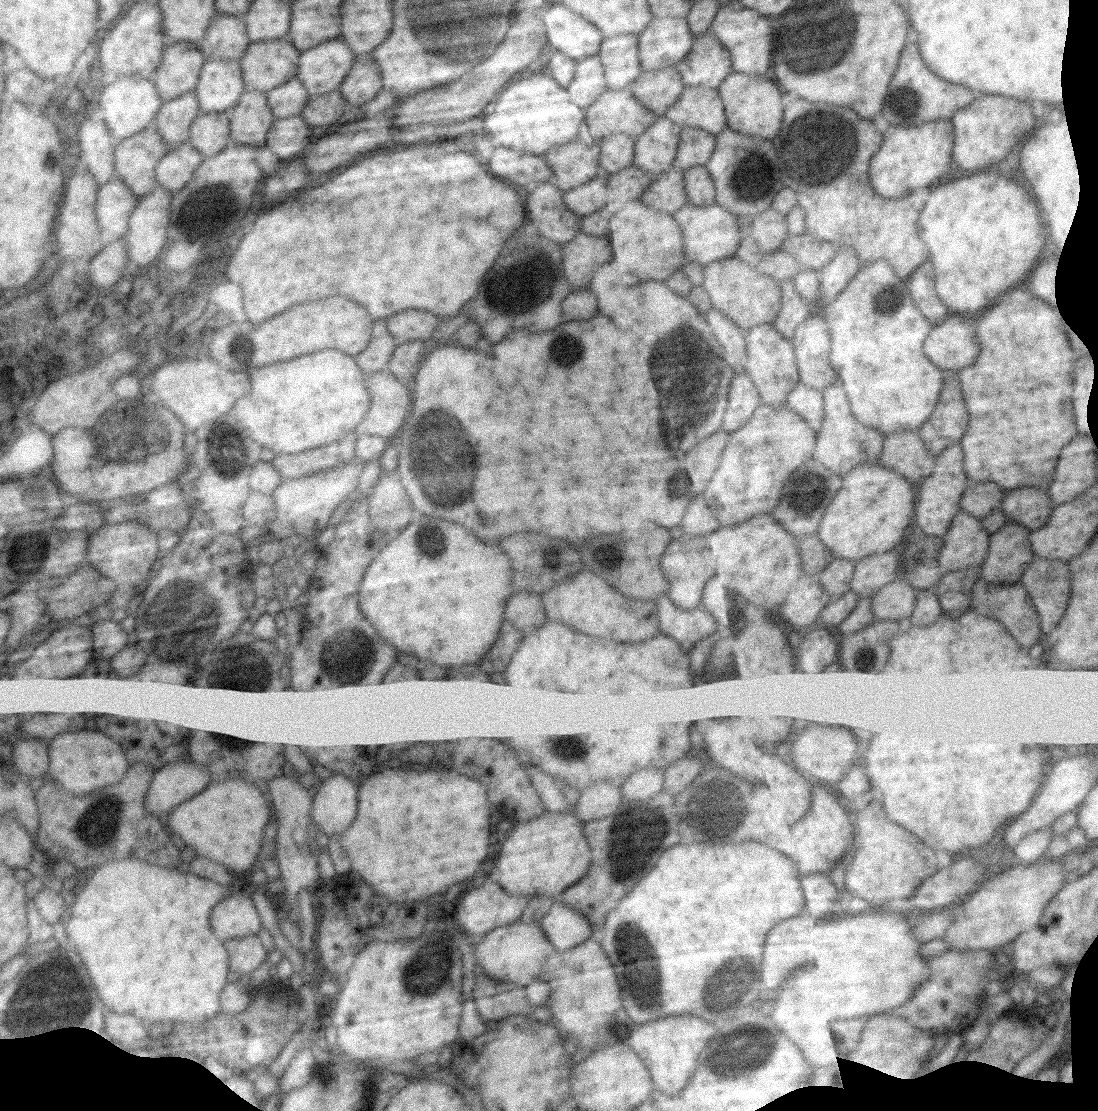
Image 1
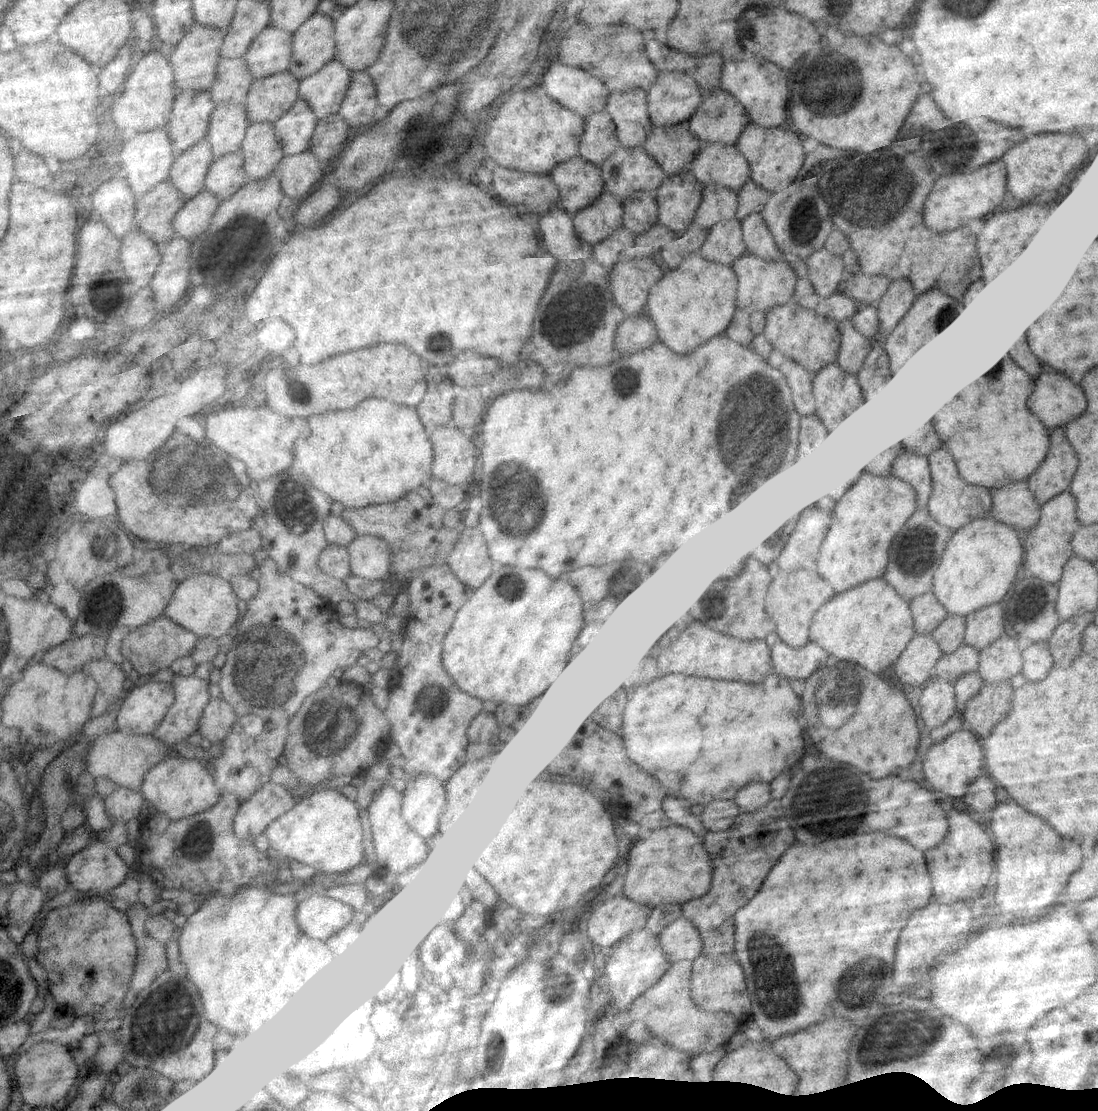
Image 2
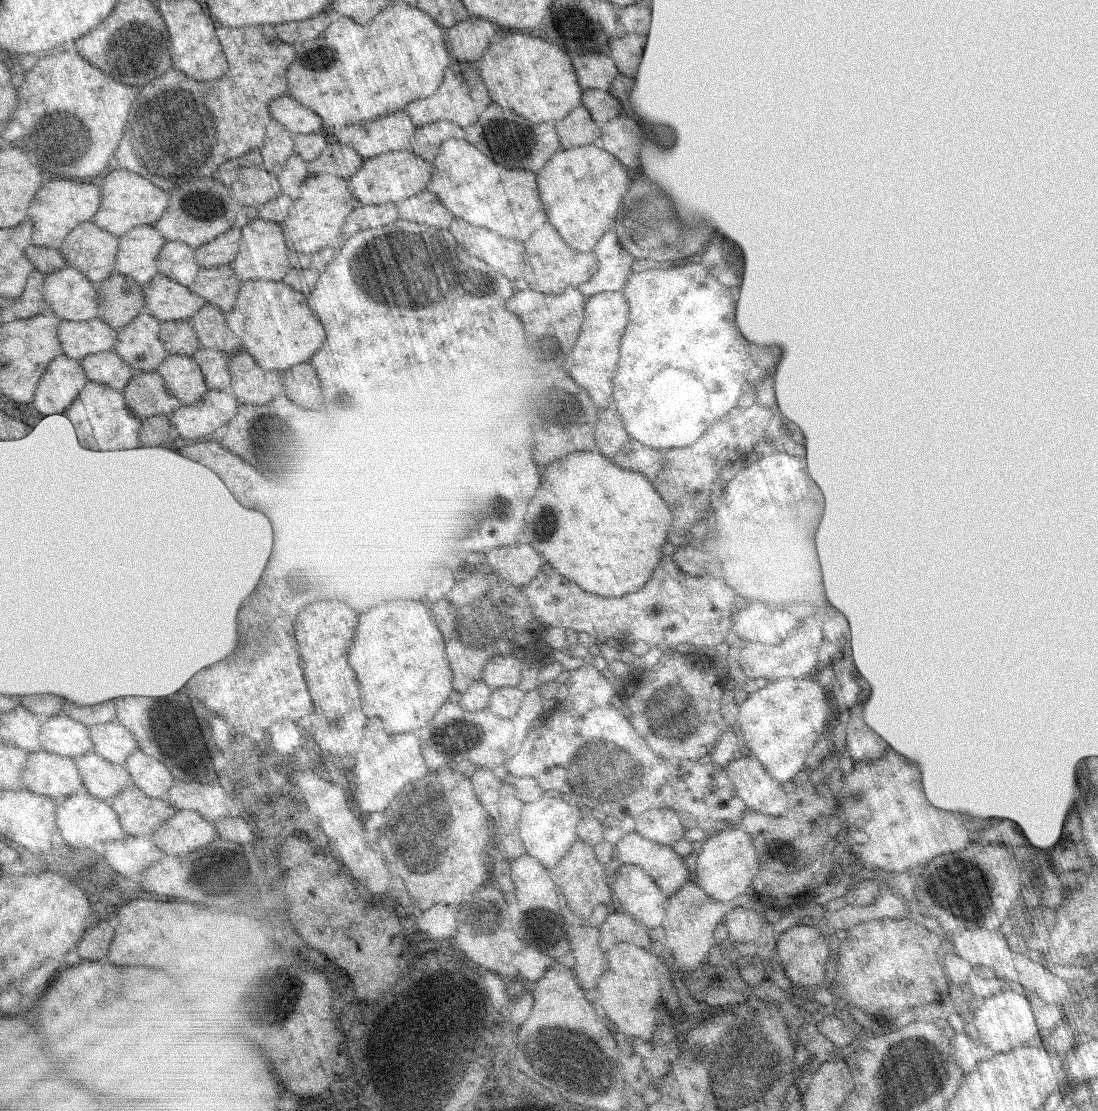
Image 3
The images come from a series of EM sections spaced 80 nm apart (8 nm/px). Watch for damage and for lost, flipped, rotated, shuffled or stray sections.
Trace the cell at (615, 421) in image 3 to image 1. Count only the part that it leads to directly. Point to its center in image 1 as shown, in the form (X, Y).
(523, 610)

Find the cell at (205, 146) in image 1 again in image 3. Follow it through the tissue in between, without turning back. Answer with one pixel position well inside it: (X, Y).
(112, 739)

